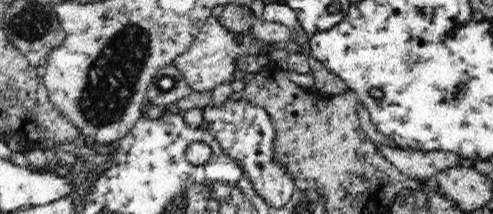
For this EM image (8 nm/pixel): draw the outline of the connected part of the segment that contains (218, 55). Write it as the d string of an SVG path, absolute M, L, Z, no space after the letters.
M210 16L202 25L201 31L198 32L191 47L178 55L173 64L184 74L186 82L194 92L213 91L217 85L224 83L224 81L231 81L232 83L236 79L236 75L240 75L235 66L235 59L238 56L259 54L260 49L258 49L257 45L260 42L280 43L282 41L296 42L296 30L280 23L255 17L248 33L236 35L235 33L230 33L223 25L220 25L217 18Z

